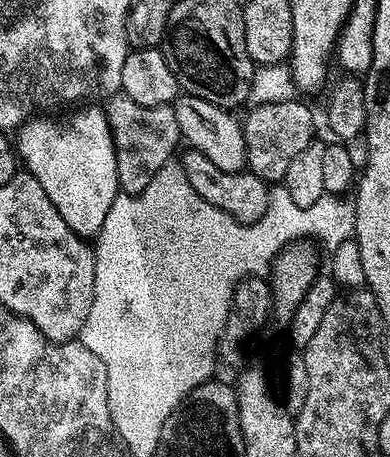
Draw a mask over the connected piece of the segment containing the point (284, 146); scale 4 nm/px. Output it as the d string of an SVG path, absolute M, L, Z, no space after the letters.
M300 100L289 102L261 102L252 105L247 119L242 119L243 136L245 138L246 169L268 184L282 183L285 172L289 172L289 164L316 137L315 118L311 110Z

